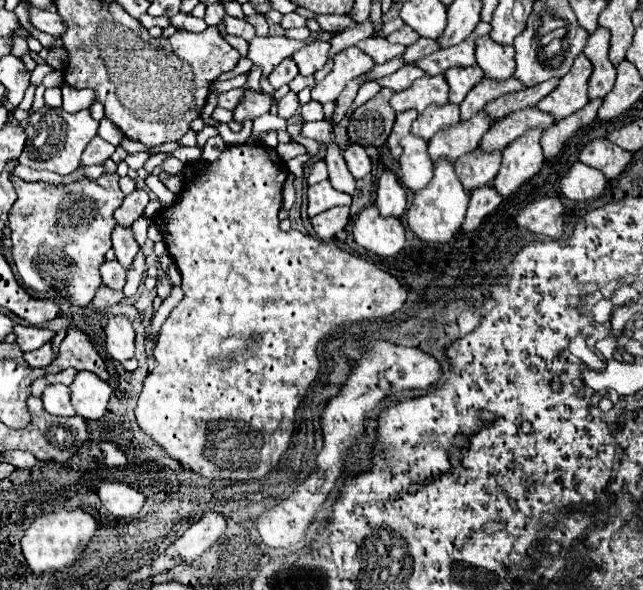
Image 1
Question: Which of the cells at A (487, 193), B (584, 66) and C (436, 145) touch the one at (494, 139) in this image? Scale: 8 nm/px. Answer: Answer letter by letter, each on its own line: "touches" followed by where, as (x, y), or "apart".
A: apart
B: touches (546, 111)
C: touches (484, 134)

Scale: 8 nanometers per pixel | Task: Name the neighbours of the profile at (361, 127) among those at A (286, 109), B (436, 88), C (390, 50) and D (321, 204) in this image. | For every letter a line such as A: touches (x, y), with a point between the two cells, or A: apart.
A: apart
B: touches (390, 104)
C: apart
D: apart

